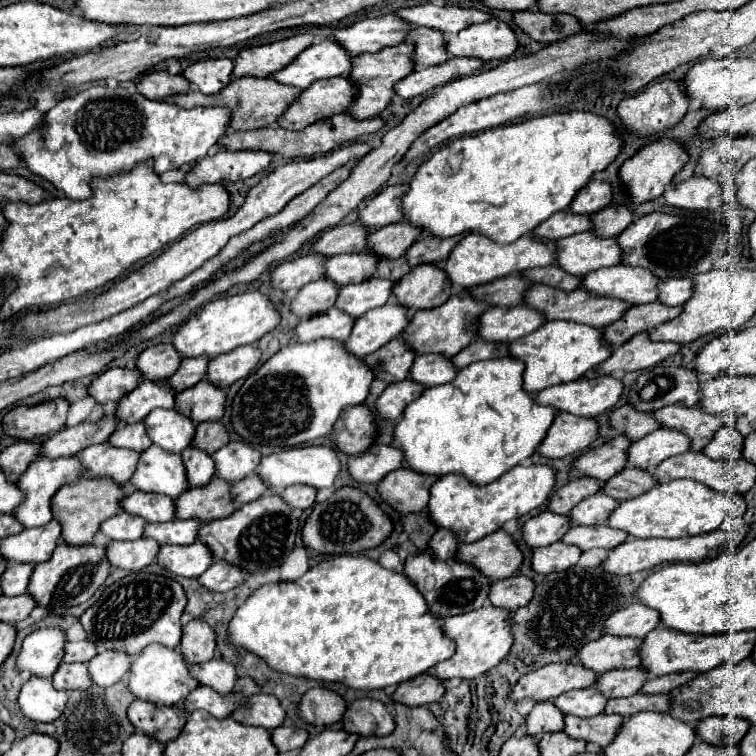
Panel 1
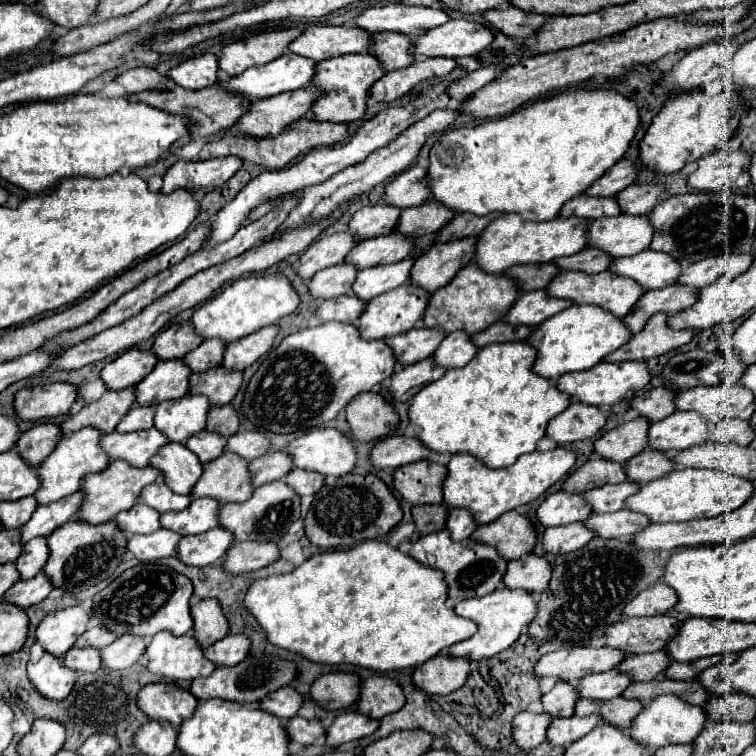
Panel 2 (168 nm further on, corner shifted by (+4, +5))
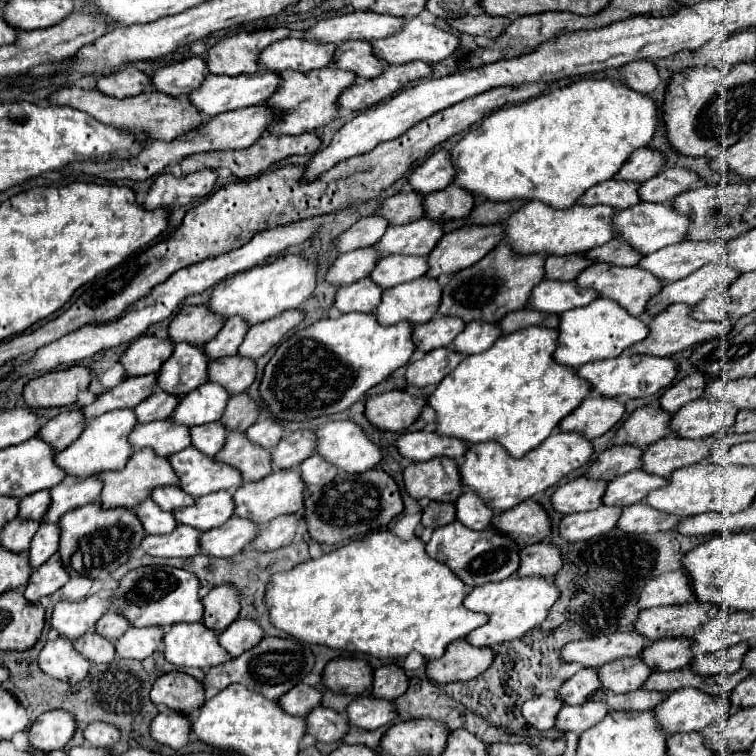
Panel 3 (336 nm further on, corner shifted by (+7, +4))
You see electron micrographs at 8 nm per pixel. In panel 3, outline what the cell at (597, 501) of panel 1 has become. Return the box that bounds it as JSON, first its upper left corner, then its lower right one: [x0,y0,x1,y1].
[603,469,667,507]

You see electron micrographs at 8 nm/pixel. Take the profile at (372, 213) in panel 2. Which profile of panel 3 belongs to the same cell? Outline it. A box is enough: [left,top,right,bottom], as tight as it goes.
[379,191,425,225]

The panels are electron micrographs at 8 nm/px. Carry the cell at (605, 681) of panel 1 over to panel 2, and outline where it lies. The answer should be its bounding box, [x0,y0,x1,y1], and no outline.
[616,650,670,682]

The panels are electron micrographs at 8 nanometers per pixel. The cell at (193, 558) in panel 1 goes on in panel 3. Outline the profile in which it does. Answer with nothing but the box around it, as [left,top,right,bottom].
[201,515,257,557]

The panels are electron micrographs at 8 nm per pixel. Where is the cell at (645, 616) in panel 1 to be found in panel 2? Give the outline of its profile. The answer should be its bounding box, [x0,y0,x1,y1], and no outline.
[622,582,676,618]

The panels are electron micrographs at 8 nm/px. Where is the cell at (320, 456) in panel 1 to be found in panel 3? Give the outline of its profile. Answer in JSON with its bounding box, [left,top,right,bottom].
[317,421,381,473]

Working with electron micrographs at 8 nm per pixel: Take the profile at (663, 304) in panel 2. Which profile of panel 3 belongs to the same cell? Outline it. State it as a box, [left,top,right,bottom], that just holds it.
[647,265,741,315]

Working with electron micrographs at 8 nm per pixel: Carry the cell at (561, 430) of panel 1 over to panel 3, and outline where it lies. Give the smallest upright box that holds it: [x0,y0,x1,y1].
[561,395,625,439]

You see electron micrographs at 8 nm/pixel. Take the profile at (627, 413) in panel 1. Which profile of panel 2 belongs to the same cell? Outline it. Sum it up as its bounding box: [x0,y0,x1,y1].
[630,388,676,424]

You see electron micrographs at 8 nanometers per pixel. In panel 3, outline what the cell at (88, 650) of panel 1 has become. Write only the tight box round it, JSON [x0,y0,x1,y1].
[95,611,131,639]

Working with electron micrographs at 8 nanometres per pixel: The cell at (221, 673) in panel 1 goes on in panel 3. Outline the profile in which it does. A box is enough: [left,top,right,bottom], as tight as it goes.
[219,619,263,657]

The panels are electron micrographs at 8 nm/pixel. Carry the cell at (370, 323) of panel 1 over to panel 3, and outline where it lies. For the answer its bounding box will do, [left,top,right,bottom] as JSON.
[375,277,441,325]

